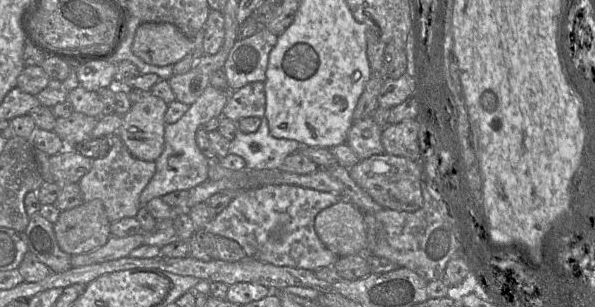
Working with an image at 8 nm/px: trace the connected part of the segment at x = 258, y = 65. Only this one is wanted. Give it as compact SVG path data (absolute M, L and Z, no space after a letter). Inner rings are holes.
M261 27L254 35L235 42L224 65L229 91L238 90L252 82L265 82L269 54L277 39L277 35Z

